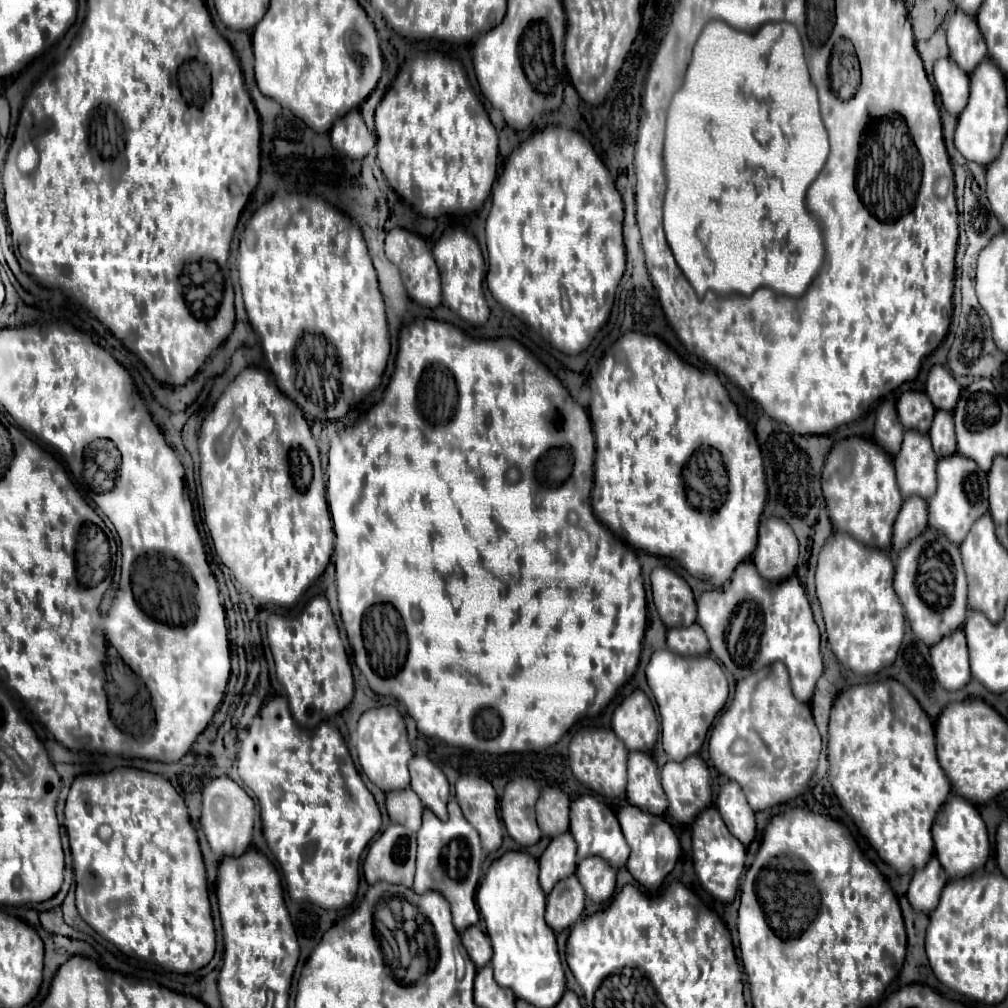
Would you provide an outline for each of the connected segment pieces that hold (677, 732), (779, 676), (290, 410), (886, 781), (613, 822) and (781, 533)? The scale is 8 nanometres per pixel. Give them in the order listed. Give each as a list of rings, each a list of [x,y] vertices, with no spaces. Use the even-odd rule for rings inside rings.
[[[658,649],[650,657],[646,677],[662,717],[664,751],[672,761],[682,761],[690,755],[696,755],[716,713],[728,699],[728,681],[722,667],[706,655],[680,657],[668,649]]]
[[[782,663],[764,667],[758,675],[738,681],[730,707],[720,715],[710,733],[710,759],[714,767],[740,783],[754,811],[798,797],[816,771],[818,755],[820,733],[814,725],[810,705],[794,699],[790,677],[784,675]]]
[[[246,367],[226,387],[212,411],[204,417],[198,433],[198,447],[202,457],[200,485],[204,497],[204,519],[218,557],[252,595],[252,601],[258,607],[292,607],[300,595],[324,573],[334,549],[332,517],[326,503],[320,453],[304,413],[276,387],[268,373]],[[234,419],[238,421],[238,427],[228,433],[228,427]],[[296,445],[304,447],[312,463],[312,481],[304,491],[296,489],[288,467],[288,451]]]
[[[888,679],[884,683],[864,683],[864,685],[854,685],[848,687],[846,691],[842,691],[838,695],[838,699],[834,701],[832,713],[830,713],[830,725],[828,725],[828,761],[830,761],[830,771],[828,771],[828,779],[832,783],[832,789],[842,805],[842,809],[854,819],[856,827],[860,829],[860,833],[870,841],[870,845],[878,851],[878,855],[892,865],[900,875],[908,873],[912,869],[920,869],[928,863],[928,859],[934,853],[934,843],[932,843],[932,821],[936,811],[940,809],[940,805],[946,801],[948,793],[950,793],[950,781],[946,779],[946,773],[942,771],[938,759],[936,759],[936,743],[934,743],[934,725],[930,721],[930,717],[926,715],[926,711],[920,707],[920,703],[910,695],[910,691],[906,691],[906,687],[894,679]]]
[[[580,795],[570,805],[570,833],[576,839],[578,845],[578,859],[598,855],[606,859],[614,869],[620,869],[626,865],[626,859],[630,855],[630,847],[626,847],[626,839],[622,839],[622,829],[618,827],[618,819],[614,811],[594,795]]]
[[[766,517],[758,529],[758,547],[752,555],[758,573],[768,581],[788,579],[798,561],[798,539],[790,525],[778,517]]]

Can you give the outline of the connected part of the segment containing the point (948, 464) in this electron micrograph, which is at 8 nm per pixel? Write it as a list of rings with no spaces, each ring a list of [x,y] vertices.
[[[958,453],[938,459],[938,487],[928,499],[928,525],[942,531],[952,543],[962,543],[972,523],[988,511],[986,495],[986,473],[972,459]]]

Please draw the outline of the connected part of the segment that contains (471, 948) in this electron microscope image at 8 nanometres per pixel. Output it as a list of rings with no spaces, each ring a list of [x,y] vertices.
[[[470,925],[468,929],[464,929],[460,933],[462,937],[462,943],[470,955],[470,959],[474,961],[474,965],[480,969],[484,965],[488,965],[488,961],[492,959],[492,947],[490,947],[490,939],[488,935],[484,935],[480,931],[480,927],[476,925]]]

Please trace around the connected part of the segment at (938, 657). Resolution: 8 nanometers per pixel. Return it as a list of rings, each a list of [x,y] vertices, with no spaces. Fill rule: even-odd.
[[[962,629],[934,643],[934,647],[930,647],[930,655],[932,655],[934,673],[944,689],[956,691],[970,681],[968,647]]]

